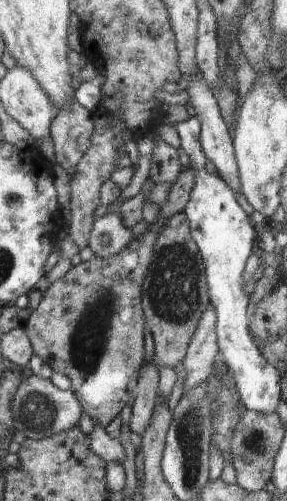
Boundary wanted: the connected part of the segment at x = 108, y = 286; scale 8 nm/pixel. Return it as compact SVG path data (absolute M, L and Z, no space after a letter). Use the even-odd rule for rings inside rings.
M188 167L176 177L167 198L159 201L157 221L150 225L145 233L133 237L127 243L127 247L114 256L103 259L93 255L90 260L71 267L61 279L51 283L47 288L41 303L35 308L24 327L33 345L34 354L41 357L53 371L59 371L69 377L70 389L79 400L82 410L103 428L107 427L130 401L129 391L137 386L139 371L145 357L143 335L147 330L141 301L142 283L151 265L154 245L161 227L169 217L184 211L193 185L195 175L193 169Z

